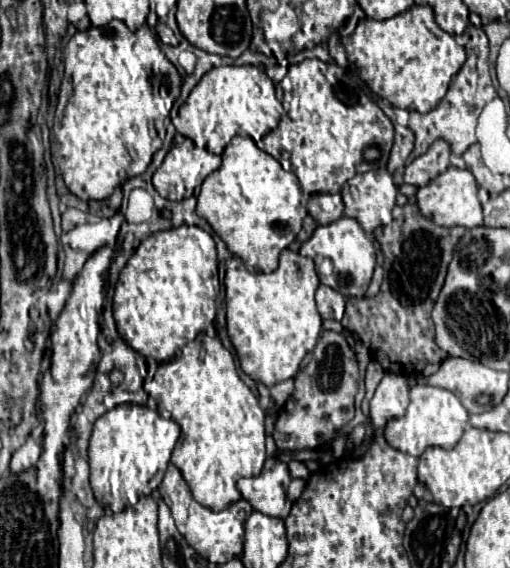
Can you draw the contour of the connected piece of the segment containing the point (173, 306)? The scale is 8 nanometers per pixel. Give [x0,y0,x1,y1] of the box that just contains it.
[113,225,219,363]

